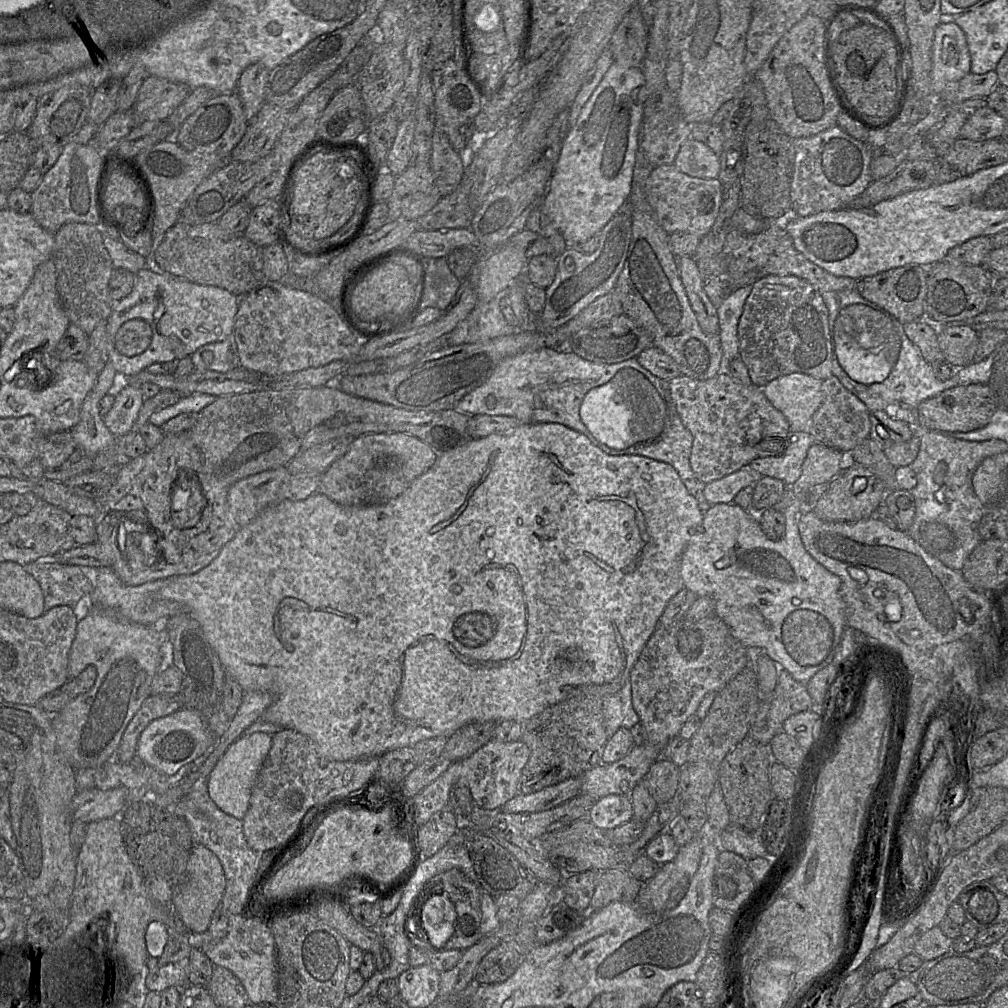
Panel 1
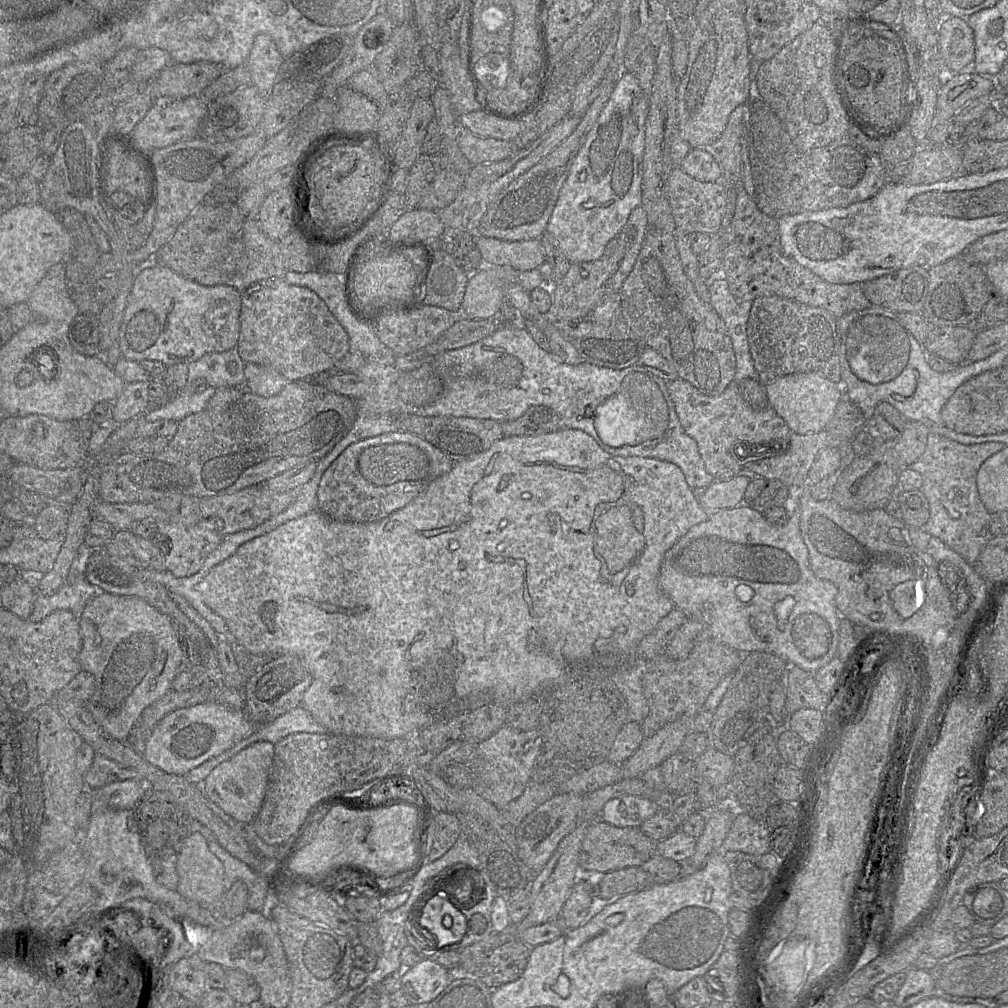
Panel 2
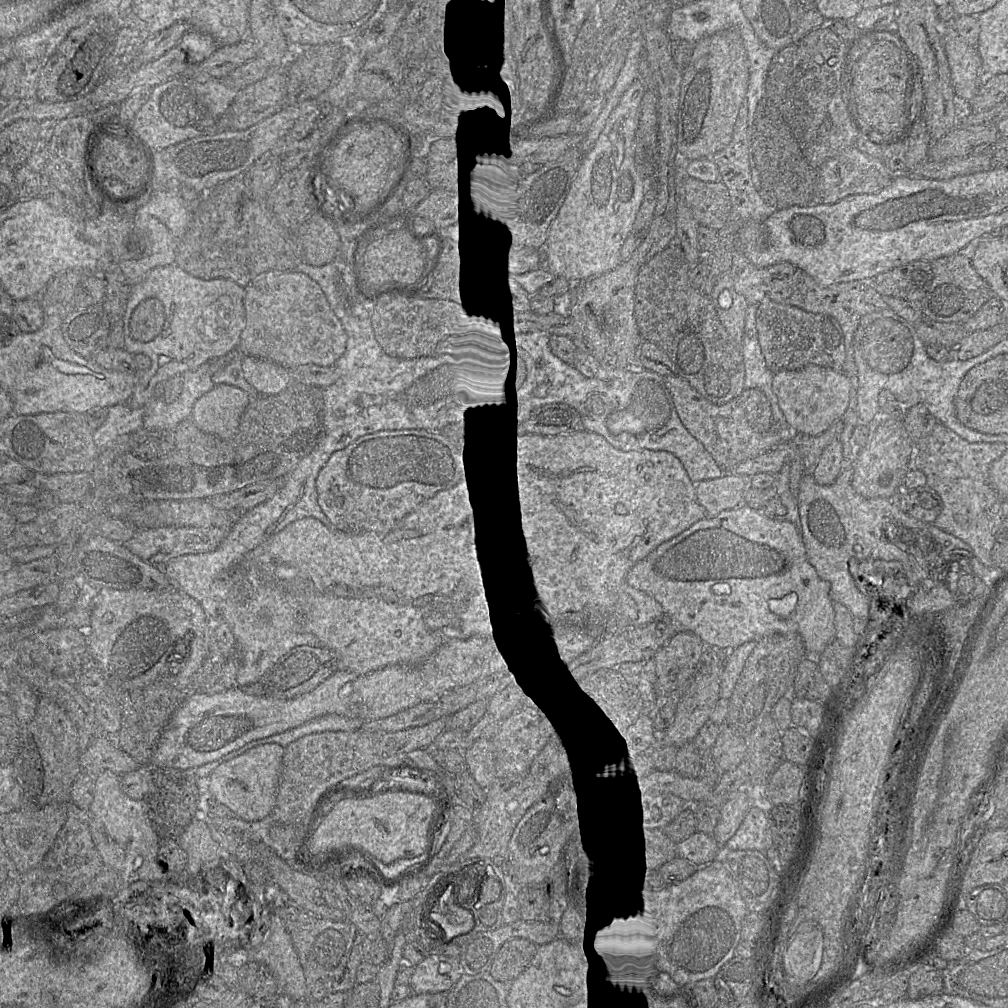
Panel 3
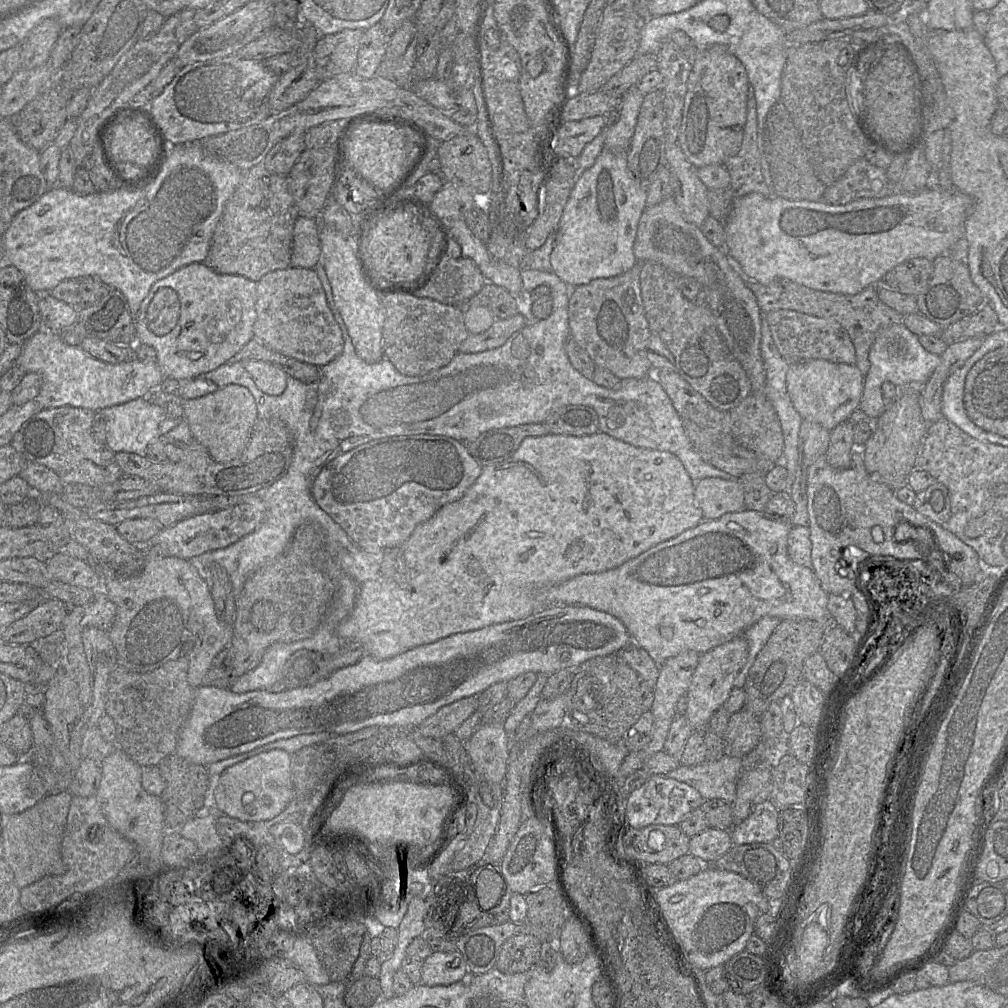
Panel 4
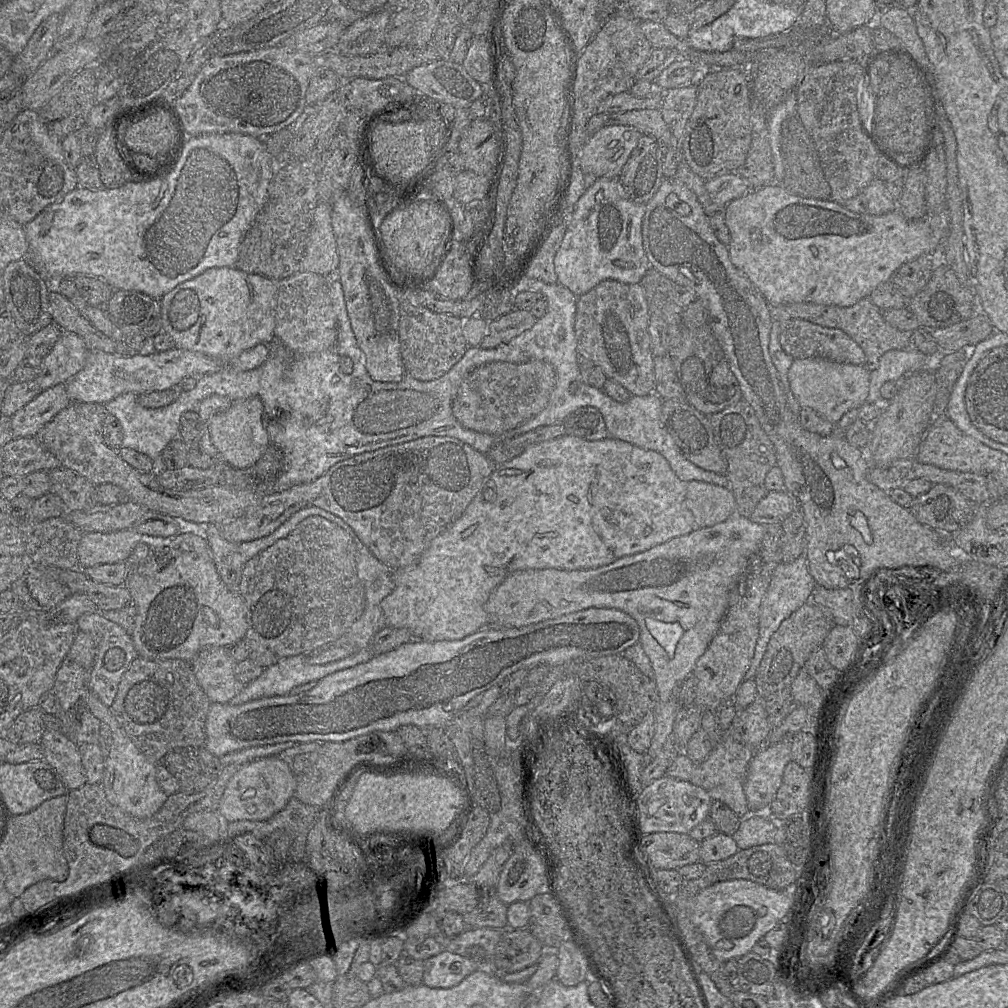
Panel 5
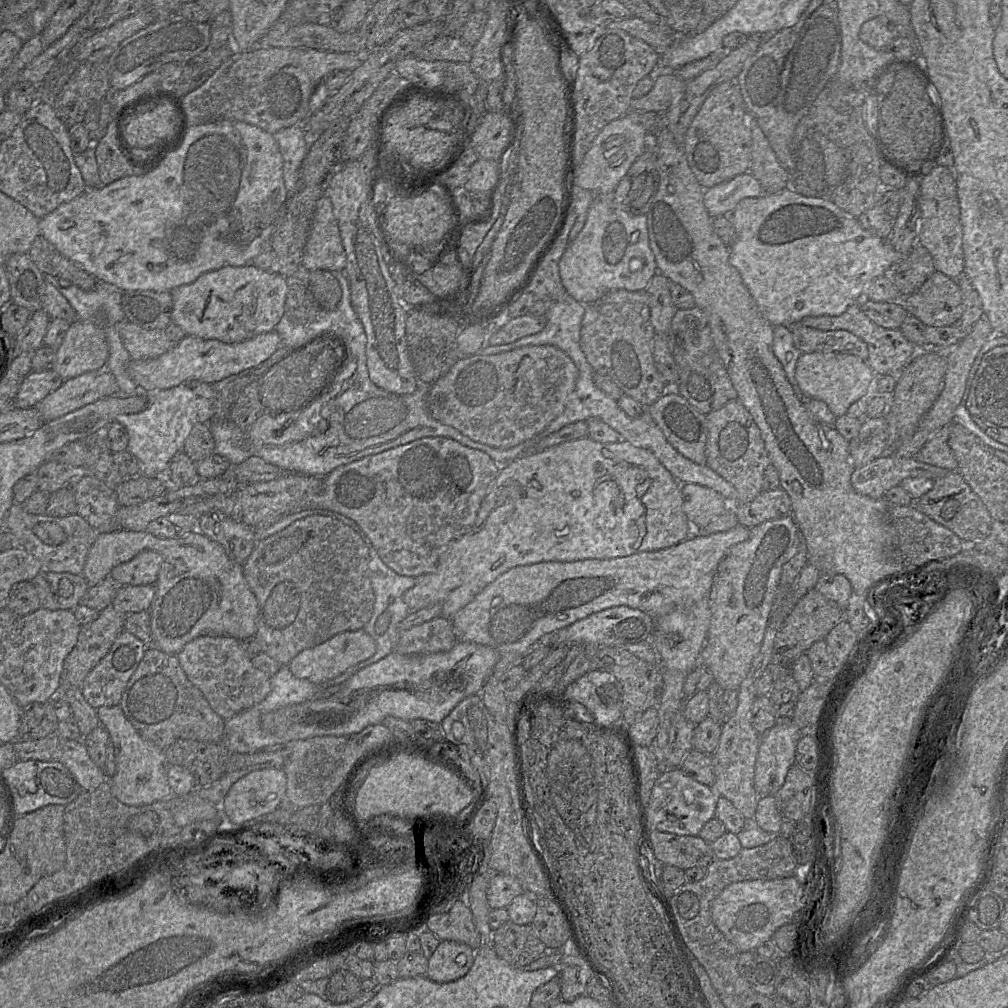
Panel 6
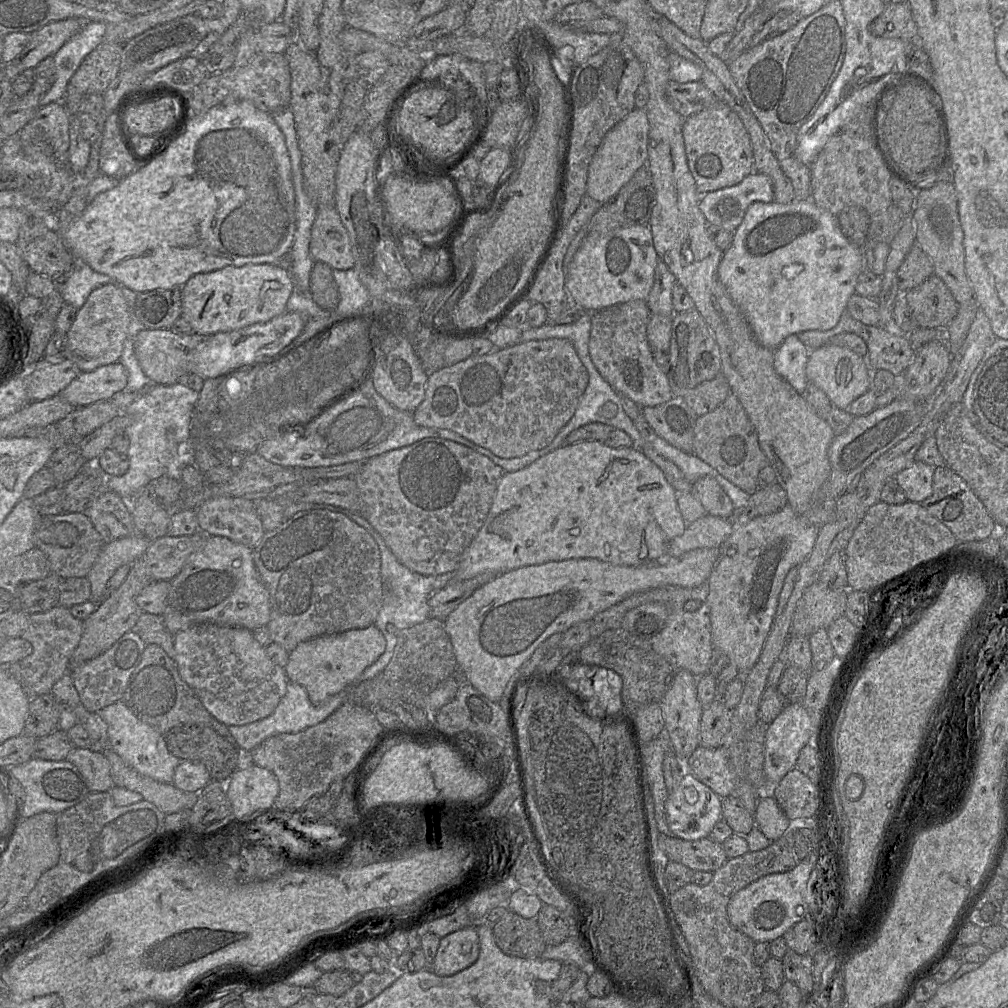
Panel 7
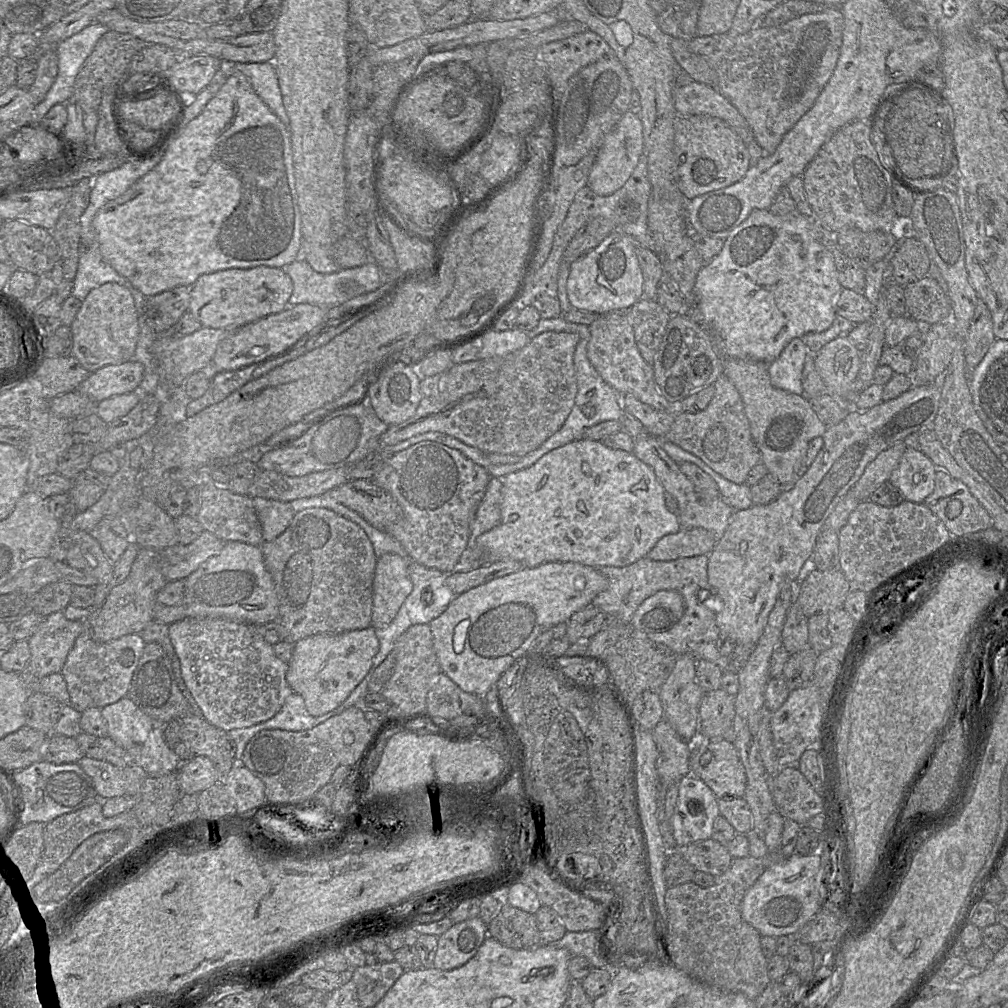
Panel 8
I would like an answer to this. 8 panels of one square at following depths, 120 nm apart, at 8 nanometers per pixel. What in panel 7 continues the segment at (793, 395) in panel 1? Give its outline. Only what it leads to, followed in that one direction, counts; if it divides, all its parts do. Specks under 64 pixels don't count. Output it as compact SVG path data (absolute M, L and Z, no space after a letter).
M825 344L810 351L806 364L806 377L829 397L837 408L847 410L859 396L871 389L871 369L866 361L853 350L832 344Z

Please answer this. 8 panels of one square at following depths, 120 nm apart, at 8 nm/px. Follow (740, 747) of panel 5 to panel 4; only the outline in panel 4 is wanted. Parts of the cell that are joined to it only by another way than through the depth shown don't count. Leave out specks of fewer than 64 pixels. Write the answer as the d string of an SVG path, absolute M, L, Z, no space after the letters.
M724 754L718 760L705 760L695 766L680 765L666 776L696 789L705 799L720 799L733 804L736 797L737 780L741 774L741 758Z

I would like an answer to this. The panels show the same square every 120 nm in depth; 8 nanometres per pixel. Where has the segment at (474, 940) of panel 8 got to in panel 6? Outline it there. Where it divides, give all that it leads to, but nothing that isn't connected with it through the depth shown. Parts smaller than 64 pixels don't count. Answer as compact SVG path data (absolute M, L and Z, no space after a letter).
M440 940L428 958L425 976L430 980L445 983L464 976L474 961L475 950L462 942Z

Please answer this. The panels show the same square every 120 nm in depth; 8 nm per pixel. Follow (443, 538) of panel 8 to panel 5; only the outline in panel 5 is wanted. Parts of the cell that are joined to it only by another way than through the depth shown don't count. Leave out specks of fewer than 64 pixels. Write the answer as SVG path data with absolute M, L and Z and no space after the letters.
M426 436L345 459L315 481L264 495L244 515L218 525L226 540L241 544L271 534L302 508L319 507L341 517L379 561L396 570L414 563L432 540L464 513L495 465L485 454L456 438Z

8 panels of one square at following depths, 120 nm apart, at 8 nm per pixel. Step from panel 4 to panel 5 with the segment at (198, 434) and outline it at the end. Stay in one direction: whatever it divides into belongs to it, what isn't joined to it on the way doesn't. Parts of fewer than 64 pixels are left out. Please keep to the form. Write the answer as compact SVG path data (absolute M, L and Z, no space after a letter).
M259 397L234 401L228 410L213 415L205 423L222 461L235 469L253 466L270 444L263 422L263 404Z

